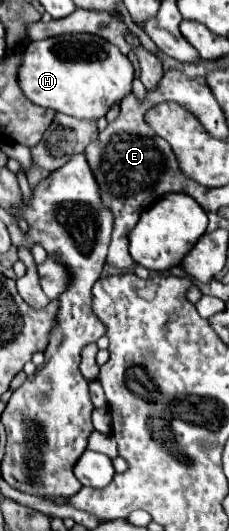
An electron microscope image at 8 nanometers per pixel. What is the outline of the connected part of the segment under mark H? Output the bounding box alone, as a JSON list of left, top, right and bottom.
[18,33,134,119]

